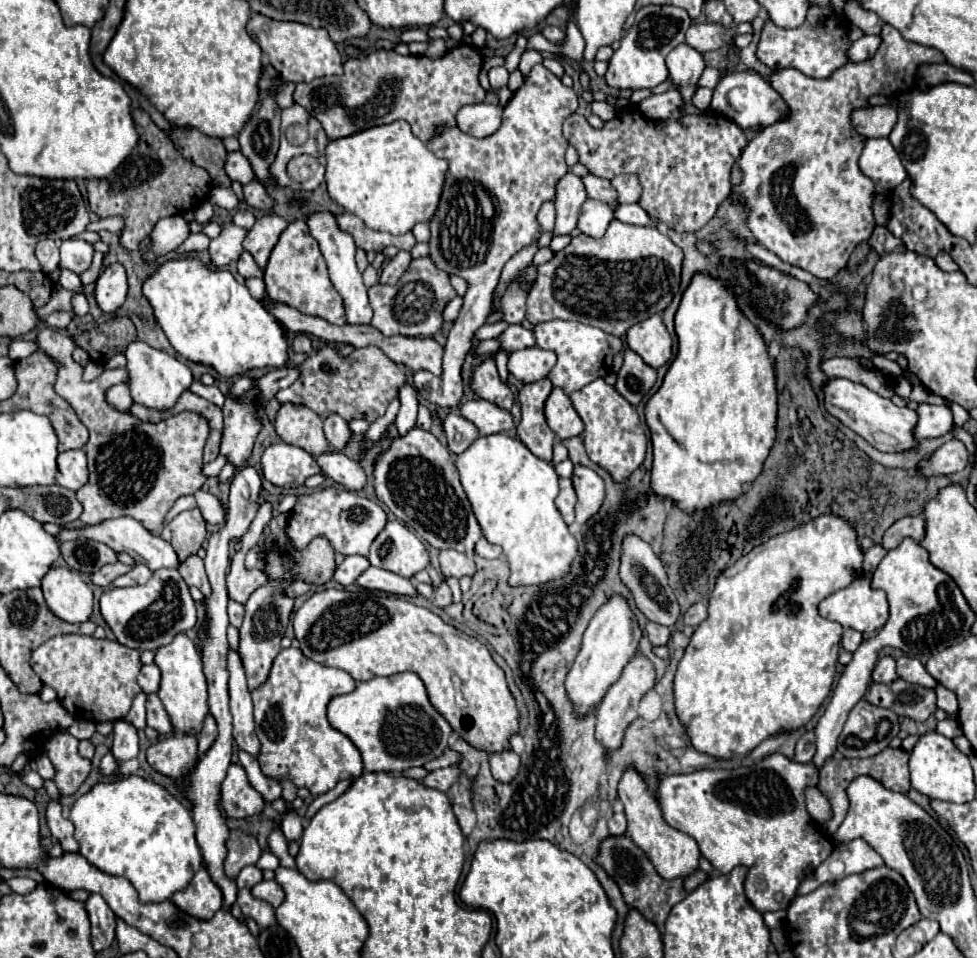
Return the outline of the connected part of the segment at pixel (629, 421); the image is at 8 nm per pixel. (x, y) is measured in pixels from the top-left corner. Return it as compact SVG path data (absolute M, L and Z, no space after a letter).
M603 378L593 380L591 384L573 392L569 398L585 424L583 444L587 456L591 462L607 470L615 482L625 482L643 464L647 450L647 436L641 428L637 410L617 392L615 386L607 384Z

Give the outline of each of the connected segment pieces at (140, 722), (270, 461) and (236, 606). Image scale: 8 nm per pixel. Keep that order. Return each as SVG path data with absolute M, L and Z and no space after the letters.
M139 692L137 696L135 696L135 700L133 700L133 708L131 708L131 712L123 718L123 720L127 720L127 722L131 722L135 728L139 728L139 730L143 730L145 728L145 692Z
M285 442L271 444L263 452L261 468L263 476L269 482L273 482L275 486L291 486L291 488L303 486L309 476L321 472L321 468L317 466L317 462L309 452Z
M229 600L227 612L229 612L229 622L231 622L235 628L239 628L239 626L241 626L241 620L243 620L243 606L241 606L239 602Z

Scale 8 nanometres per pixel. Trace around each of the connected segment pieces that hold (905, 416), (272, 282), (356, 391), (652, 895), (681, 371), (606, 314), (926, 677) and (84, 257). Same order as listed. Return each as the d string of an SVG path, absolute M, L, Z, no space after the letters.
M831 378L823 384L823 402L831 416L835 416L841 424L863 436L871 446L881 452L899 452L915 446L913 426L915 426L915 410L899 408L889 398L879 396L863 384L851 382L847 378Z
M295 220L283 230L277 246L271 252L271 258L269 258L269 264L265 268L265 278L263 280L265 280L267 294L275 302L289 304L289 306L293 306L293 308L297 308L305 314L319 316L319 318L323 318L331 324L337 324L337 326L345 324L343 300L329 280L325 258L319 250L319 244L309 234L307 222Z
M335 346L321 348L315 356L303 362L303 374L285 390L277 392L277 400L303 404L325 420L331 414L339 414L343 420L365 418L369 422L385 414L391 400L397 396L399 386L405 382L401 368L389 360L377 346L357 348L355 354L341 356Z
M609 834L599 844L595 862L599 866L603 866L603 870L617 882L617 886L621 888L621 894L623 894L623 898L627 902L627 906L633 908L633 910L639 910L657 928L661 928L665 924L665 920L669 916L669 910L689 894L683 888L683 882L685 882L683 876L673 878L673 880L661 878L657 874L655 866L653 866L653 862L649 860L649 856L627 834L621 834L621 836L611 836Z
M695 274L689 288L683 294L681 306L675 314L675 332L679 338L679 352L675 356L675 360L671 362L663 386L651 396L651 400L645 406L645 420L651 432L651 444L653 444L653 470L651 470L651 488L659 498L669 498L673 500L673 504L685 512L685 514L693 514L699 510L707 510L711 506L719 506L721 502L731 502L735 498L739 498L743 494L743 484L753 482L761 470L763 470L763 462L769 456L769 450L775 442L775 424L777 424L777 390L775 390L775 370L773 364L769 360L767 354L767 344L763 342L761 334L755 330L755 326L737 310L735 298L727 292L727 288L723 286L723 282L713 280L709 276L703 274Z
M617 218L609 224L603 238L591 238L579 234L561 252L537 268L537 278L533 290L527 296L527 320L535 326L547 320L577 320L597 326L613 336L625 336L625 332L635 324L651 318L651 314L661 314L679 292L681 284L681 264L683 252L675 246L669 236L661 234L657 228L623 224Z
M909 656L897 658L897 674L899 674L899 678L903 678L905 682L919 684L919 686L923 686L923 688L935 690L935 686L937 686L937 680L925 670L925 666L923 666L917 658L909 658Z
M63 240L61 244L61 262L59 268L67 268L75 274L89 270L93 260L93 246L83 240Z

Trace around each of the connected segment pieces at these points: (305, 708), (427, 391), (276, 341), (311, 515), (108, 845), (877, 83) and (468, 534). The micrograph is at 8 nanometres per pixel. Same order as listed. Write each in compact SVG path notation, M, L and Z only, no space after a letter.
M297 646L281 650L271 666L269 678L251 692L253 706L255 706L255 732L261 742L261 752L257 758L261 772L279 782L289 780L295 786L305 786L313 796L319 796L335 788L335 784L341 780L357 778L363 772L361 752L343 732L335 730L327 720L327 704L335 696L353 692L355 686L357 682L345 670L329 668L329 666L313 662L305 658Z
M537 64L525 76L523 86L517 92L513 92L513 98L503 108L503 124L493 136L479 140L467 136L457 126L439 126L433 138L425 142L427 148L437 158L445 158L449 162L439 206L433 218L429 220L429 228L431 228L429 256L439 270L447 274L457 274L469 282L469 290L463 296L465 302L459 312L459 318L453 322L453 328L447 336L441 376L435 376L427 370L417 370L413 374L415 388L419 390L419 394L441 408L457 410L461 404L463 398L461 366L467 354L473 350L475 332L487 322L487 316L491 312L491 296L499 282L499 274L505 262L511 256L515 256L519 250L537 242L543 232L537 222L537 212L545 202L555 202L555 184L569 170L565 164L565 150L569 142L561 132L561 124L575 110L577 110L577 94L567 86L563 86L561 80L555 74L551 74L543 64Z
M177 258L163 262L155 274L143 282L143 294L153 306L153 314L171 346L187 360L213 366L221 376L241 376L251 368L283 366L287 362L287 338L283 326L237 282L225 268L211 268L201 258Z
M331 486L331 488L315 490L309 496L299 496L297 506L289 514L287 536L291 538L297 550L307 546L307 542L311 542L311 538L315 536L327 536L335 552L341 552L345 556L349 554L367 556L371 542L385 528L385 524L387 524L387 514L377 502L365 496L359 496L355 492L337 490Z
M129 776L95 784L75 800L69 820L75 824L79 852L95 868L127 878L139 892L141 902L171 898L201 868L201 850L195 840L191 810L149 778Z
M883 24L881 46L875 52L875 56L867 62L847 62L845 66L837 68L831 76L821 80L809 78L795 68L773 70L769 82L783 96L791 114L783 122L767 126L745 146L737 162L741 170L741 182L733 186L731 192L731 198L739 200L749 210L747 228L751 230L753 238L769 252L777 254L783 262L799 266L817 278L833 278L839 270L843 270L855 246L865 242L875 226L875 218L871 212L875 188L857 164L865 138L853 130L849 114L855 108L867 106L867 98L871 94L895 96L903 90L909 90L913 86L919 62L943 60L945 56L939 50L909 42L899 34L899 30L895 30L889 24Z
M411 428L405 436L391 440L389 448L375 458L373 488L377 498L403 520L419 538L435 548L453 548L473 556L477 540L483 536L481 526L459 482L455 460L431 432Z

